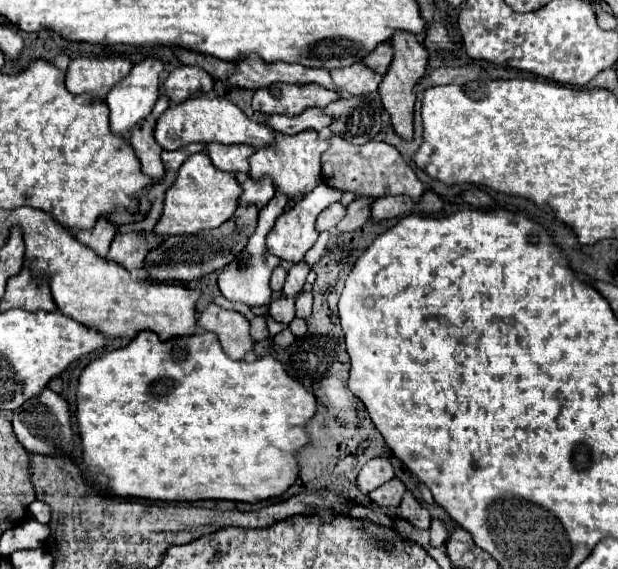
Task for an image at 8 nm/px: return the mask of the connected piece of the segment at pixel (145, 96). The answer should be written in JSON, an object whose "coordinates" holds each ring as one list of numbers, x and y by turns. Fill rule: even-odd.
{"coordinates":[[148,57,142,59,140,63,136,63,132,67,132,71,118,81,118,85,114,85,114,89,110,89,110,93,106,95,106,103,110,107,110,127,116,135,120,137,128,137,130,129,148,117,148,113,152,111,154,103,158,101,158,89,160,89,160,73,162,73,164,65,160,59,156,57]]}

